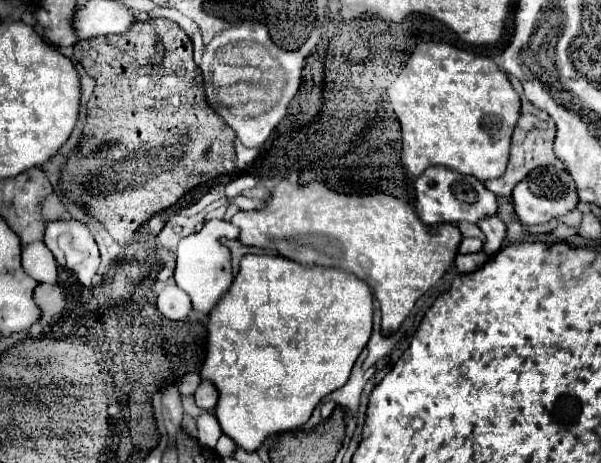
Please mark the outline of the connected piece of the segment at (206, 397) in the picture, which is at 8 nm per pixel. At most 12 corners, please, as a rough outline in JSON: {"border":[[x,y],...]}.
{"border":[[202,380],[196,388],[196,404],[210,410],[218,402],[218,390]]}

